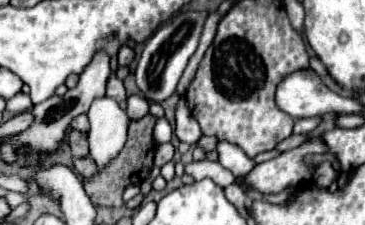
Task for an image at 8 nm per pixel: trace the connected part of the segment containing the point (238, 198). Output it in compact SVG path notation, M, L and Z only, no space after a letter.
M234 183L234 185L226 187L224 191L226 191L226 199L228 199L232 205L236 205L238 209L244 209L244 207L248 205L246 193L244 193L244 189L242 189L242 185L240 185L240 183Z

